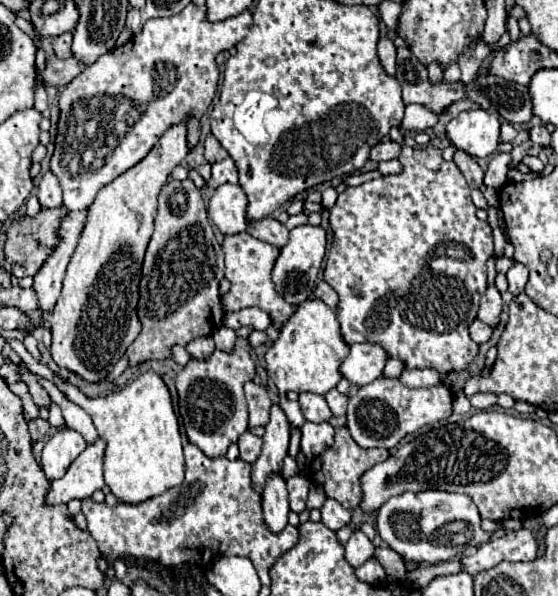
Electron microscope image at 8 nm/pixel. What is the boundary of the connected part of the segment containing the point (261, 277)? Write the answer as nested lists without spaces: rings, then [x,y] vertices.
[[[245,231],[241,235],[227,235],[221,247],[225,253],[225,265],[227,265],[225,277],[231,283],[229,293],[221,297],[225,311],[241,311],[245,307],[261,307],[267,313],[271,313],[273,325],[279,329],[291,315],[291,305],[285,299],[281,299],[281,295],[275,291],[275,285],[271,281],[271,269],[275,265],[279,249],[251,237]]]

